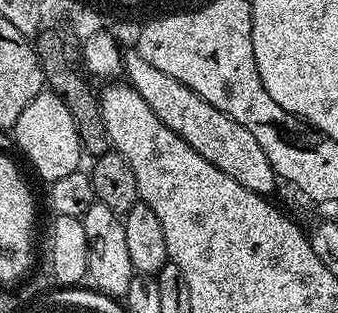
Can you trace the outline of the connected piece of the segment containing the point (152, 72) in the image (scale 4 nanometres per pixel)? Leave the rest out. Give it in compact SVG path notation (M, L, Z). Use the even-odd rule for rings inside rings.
M136 52L125 54L123 74L128 85L133 86L135 92L143 96L143 100L147 100L151 112L155 112L155 116L159 116L159 120L163 120L163 124L167 124L171 132L187 140L187 144L191 144L191 148L195 148L199 156L211 160L211 164L215 164L219 172L227 172L231 180L262 196L272 195L272 190L279 186L275 168L271 168L271 160L267 160L267 152L263 152L255 136L251 136L251 132L247 132L243 124L231 120L227 112L219 112L215 104L207 104L207 100L203 100L199 92L191 92L191 88L187 88L187 84L179 84L175 76L167 76L167 72L151 68L151 64L147 64L147 60L143 60L143 56Z

